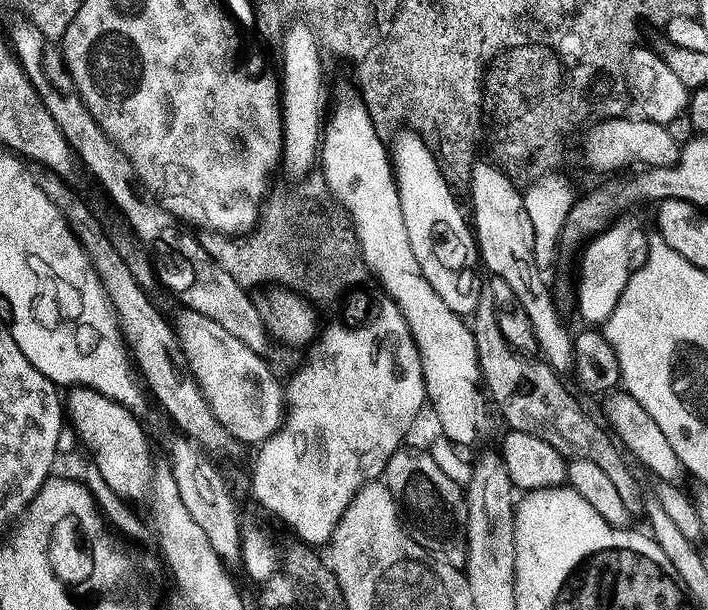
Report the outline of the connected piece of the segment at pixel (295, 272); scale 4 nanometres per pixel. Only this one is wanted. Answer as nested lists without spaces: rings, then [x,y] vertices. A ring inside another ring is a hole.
[[[309,174],[291,186],[293,188],[284,188],[281,192],[273,191],[265,199],[255,228],[243,238],[205,231],[199,247],[243,288],[291,288],[313,305],[321,306],[338,299],[344,291],[363,285],[360,283],[369,275],[369,270],[364,265],[348,213],[332,195],[323,175]]]

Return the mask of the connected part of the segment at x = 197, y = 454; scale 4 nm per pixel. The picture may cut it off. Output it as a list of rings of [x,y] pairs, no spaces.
[[[176,434],[168,444],[168,460],[178,492],[182,494],[182,502],[185,503],[186,510],[190,510],[194,522],[198,522],[198,527],[206,533],[206,538],[210,538],[214,554],[218,554],[225,562],[239,561],[242,556],[240,512],[236,509],[236,500],[232,497],[223,474],[212,465],[213,459],[199,444],[192,443],[183,434]]]

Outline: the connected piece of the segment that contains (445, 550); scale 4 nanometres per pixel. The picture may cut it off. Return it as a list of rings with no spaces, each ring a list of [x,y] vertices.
[[[401,446],[390,458],[382,482],[395,498],[403,519],[413,529],[421,528],[424,531],[415,533],[417,542],[423,548],[435,550],[442,559],[450,562],[450,566],[463,569],[468,563],[465,489],[446,478],[446,473],[438,467],[438,462],[434,462],[431,451],[419,452],[416,448],[408,447]]]

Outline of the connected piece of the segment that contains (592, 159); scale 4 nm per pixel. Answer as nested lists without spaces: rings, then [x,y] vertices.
[[[616,117],[593,125],[586,136],[586,162],[598,172],[612,172],[632,164],[650,168],[672,166],[680,157],[681,145],[671,137],[667,125],[641,117]]]

